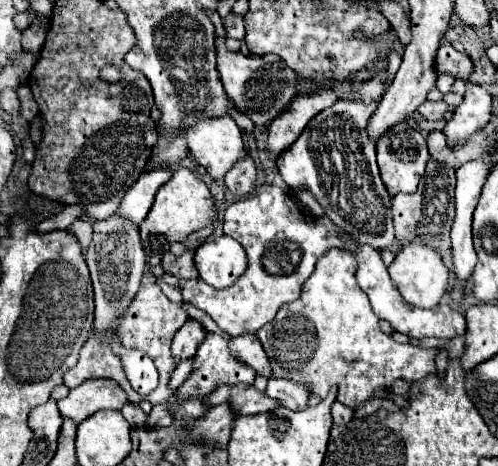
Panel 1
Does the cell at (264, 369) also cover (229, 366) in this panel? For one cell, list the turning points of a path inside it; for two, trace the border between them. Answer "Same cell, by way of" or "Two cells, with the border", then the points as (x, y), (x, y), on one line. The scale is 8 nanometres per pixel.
Two cells, with the border (229, 340), (229, 349), (230, 352), (234, 355), (234, 358), (237, 358), (243, 365), (249, 366), (252, 370), (254, 370), (254, 372), (257, 375)

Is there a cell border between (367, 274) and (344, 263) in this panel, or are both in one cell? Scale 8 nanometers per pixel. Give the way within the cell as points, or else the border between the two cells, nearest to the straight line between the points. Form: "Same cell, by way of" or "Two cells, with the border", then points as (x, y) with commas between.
Two cells, with the border (353, 251), (357, 258), (356, 278), (358, 284), (368, 295), (376, 316), (381, 319)

